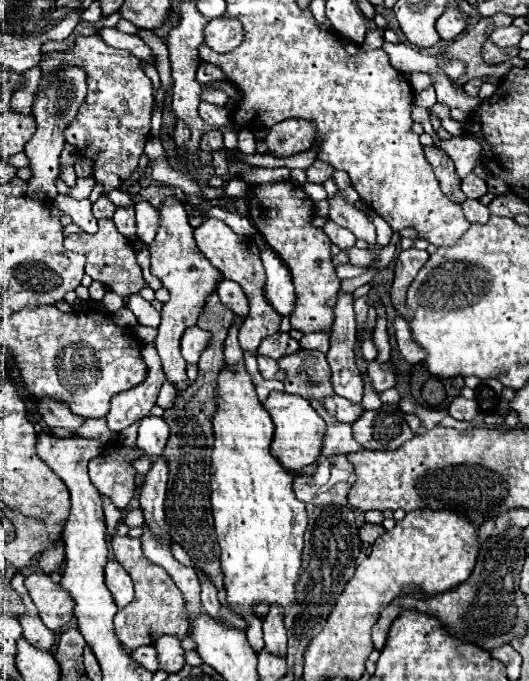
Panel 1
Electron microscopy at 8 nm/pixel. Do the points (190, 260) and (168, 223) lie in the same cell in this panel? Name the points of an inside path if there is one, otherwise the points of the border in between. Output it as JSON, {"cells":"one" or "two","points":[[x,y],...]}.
{"cells":"one","points":[[185,235]]}

